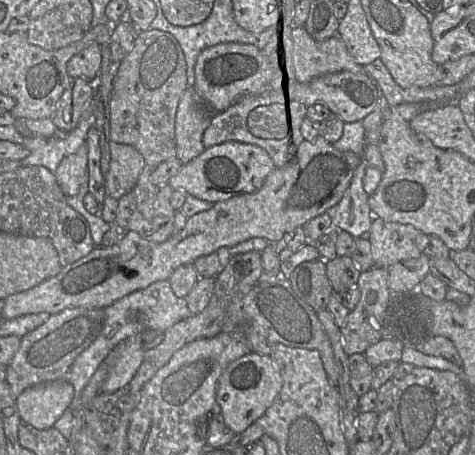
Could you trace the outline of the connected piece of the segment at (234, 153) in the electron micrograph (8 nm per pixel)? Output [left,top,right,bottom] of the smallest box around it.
[167,141,275,203]

